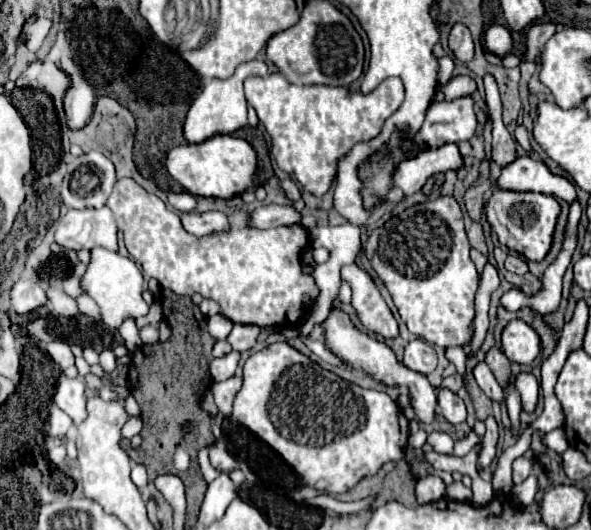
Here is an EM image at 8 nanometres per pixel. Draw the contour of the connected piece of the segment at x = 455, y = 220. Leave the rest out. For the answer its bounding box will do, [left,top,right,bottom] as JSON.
[365,196,477,346]

